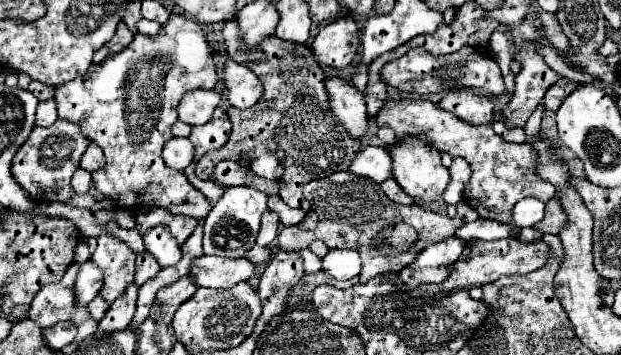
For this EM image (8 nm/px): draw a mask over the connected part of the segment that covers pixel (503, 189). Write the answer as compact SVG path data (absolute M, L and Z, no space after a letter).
M391 100L383 106L383 110L377 114L375 120L379 126L391 126L397 138L403 138L407 134L427 136L437 150L447 152L453 158L465 158L471 166L467 192L463 192L465 202L469 202L479 212L481 218L513 226L511 230L513 238L517 238L521 232L521 228L515 228L511 220L513 206L527 196L533 196L541 202L547 202L555 196L553 184L541 180L535 174L537 154L531 148L531 144L509 144L499 134L493 132L491 124L487 126L465 124L461 118L441 110L439 106L427 100Z

